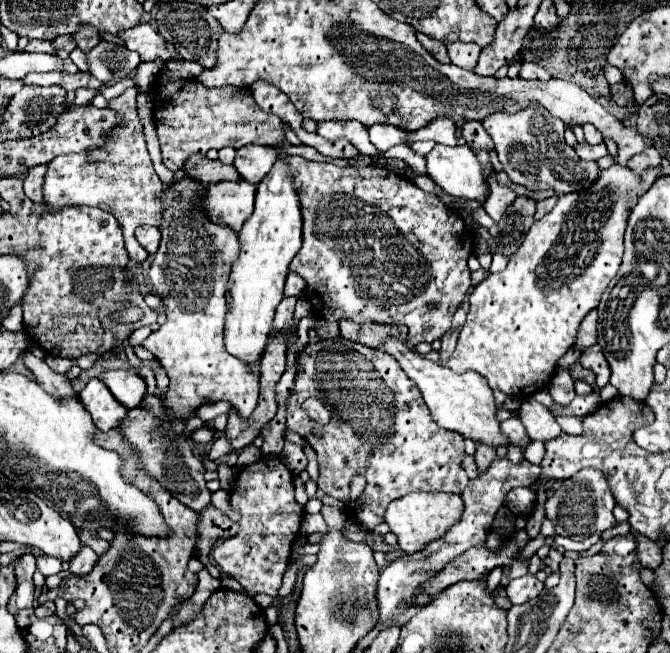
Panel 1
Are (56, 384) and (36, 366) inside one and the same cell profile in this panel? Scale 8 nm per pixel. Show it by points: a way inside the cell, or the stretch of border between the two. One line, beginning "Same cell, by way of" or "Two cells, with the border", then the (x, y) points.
Same cell, by way of (56, 383)

